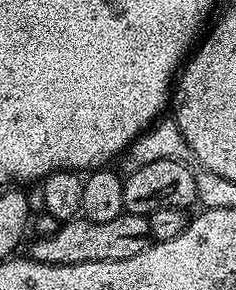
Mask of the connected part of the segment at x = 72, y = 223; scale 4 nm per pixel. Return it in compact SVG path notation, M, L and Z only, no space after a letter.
M122 213L115 221L91 221L84 217L62 222L55 233L32 240L28 258L47 265L79 265L91 261L127 261L151 246L149 221L144 215Z

